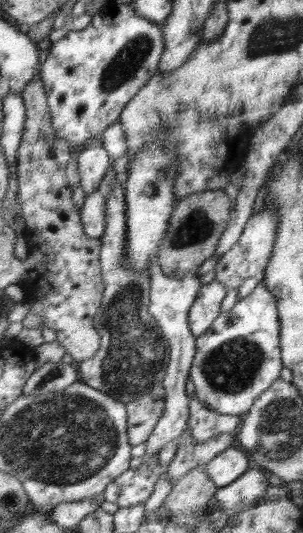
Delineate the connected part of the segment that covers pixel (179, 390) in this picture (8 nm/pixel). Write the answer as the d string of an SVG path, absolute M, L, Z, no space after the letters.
M157 256L150 257L148 268L149 273L151 273L150 312L159 322L163 336L167 339L168 345L170 345L170 350L168 350L169 360L166 375L162 381L166 390L166 411L160 416L159 423L155 425L151 437L145 441L147 450L146 454L142 456L143 459L155 454L161 447L164 447L166 442L182 435L190 420L186 382L188 381L189 371L196 352L195 339L197 337L194 337L190 331L188 316L202 285L198 276L168 277L161 270Z

